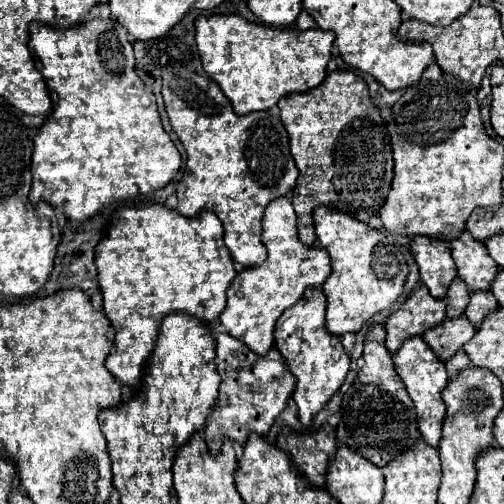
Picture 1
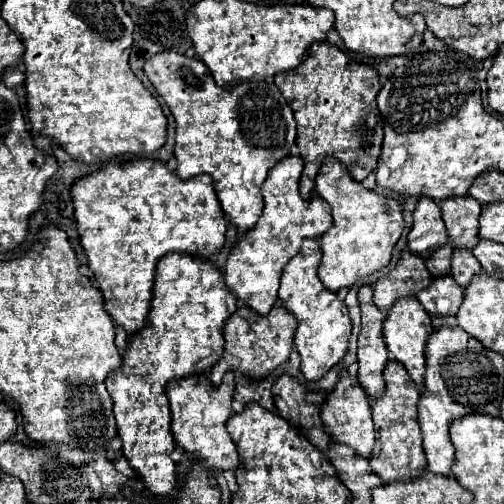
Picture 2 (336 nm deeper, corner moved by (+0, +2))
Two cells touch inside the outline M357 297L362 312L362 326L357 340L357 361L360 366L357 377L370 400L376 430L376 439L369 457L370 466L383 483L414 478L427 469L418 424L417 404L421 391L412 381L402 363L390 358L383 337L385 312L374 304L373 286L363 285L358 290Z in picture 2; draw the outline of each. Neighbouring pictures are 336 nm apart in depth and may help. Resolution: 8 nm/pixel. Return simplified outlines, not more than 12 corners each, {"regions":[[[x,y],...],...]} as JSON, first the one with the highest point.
{"regions":[[[373,286],[357,297],[362,326],[357,377],[369,400],[385,391],[385,312]],[[396,359],[370,400],[369,462],[383,483],[427,469],[421,391]]]}

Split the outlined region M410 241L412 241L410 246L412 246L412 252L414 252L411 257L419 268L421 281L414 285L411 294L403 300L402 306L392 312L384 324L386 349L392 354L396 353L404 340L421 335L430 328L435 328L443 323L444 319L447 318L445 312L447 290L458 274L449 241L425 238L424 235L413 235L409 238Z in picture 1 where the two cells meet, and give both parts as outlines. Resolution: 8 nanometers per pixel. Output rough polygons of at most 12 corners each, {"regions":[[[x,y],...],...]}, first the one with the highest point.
{"regions":[[[413,235],[411,257],[433,298],[458,274],[449,241]],[[416,283],[384,324],[386,349],[443,323],[445,299]]]}

